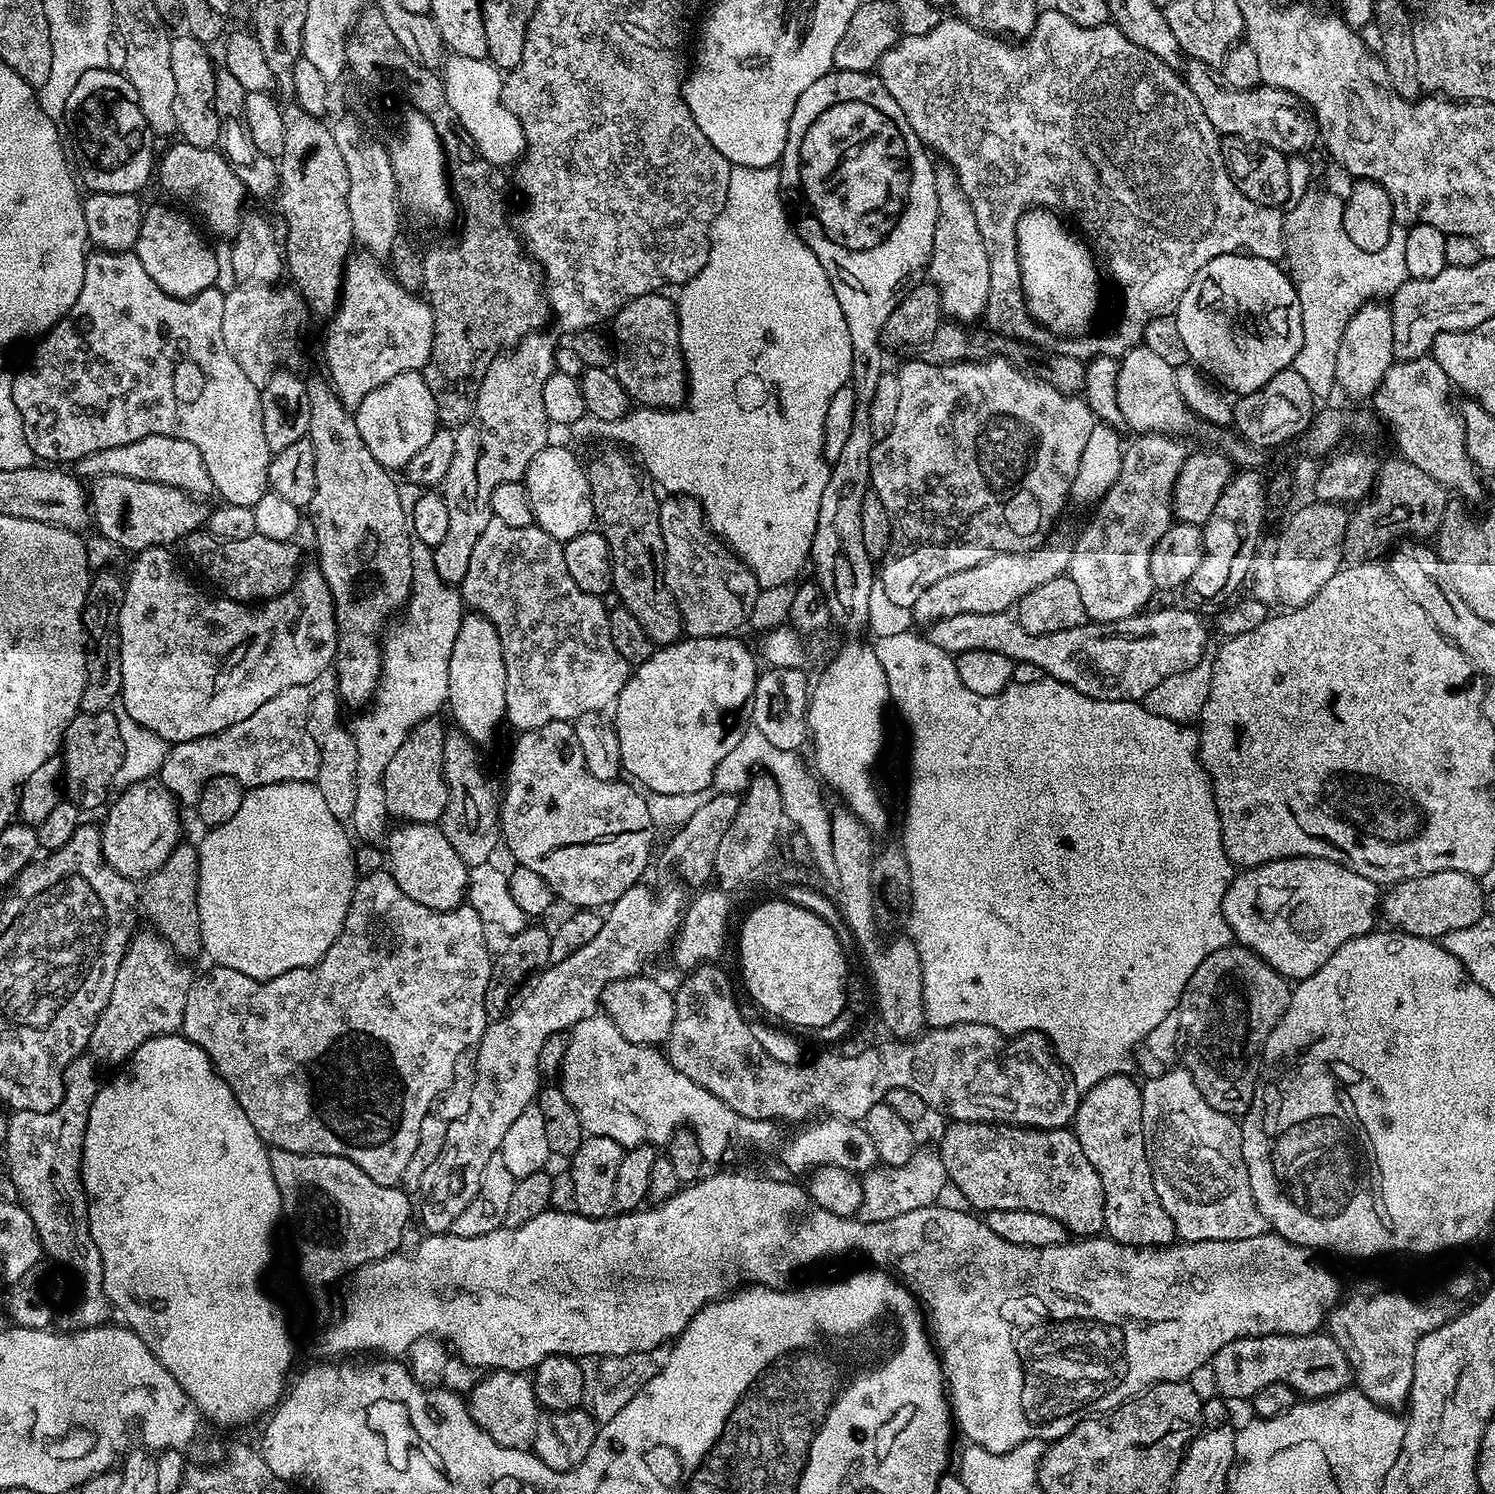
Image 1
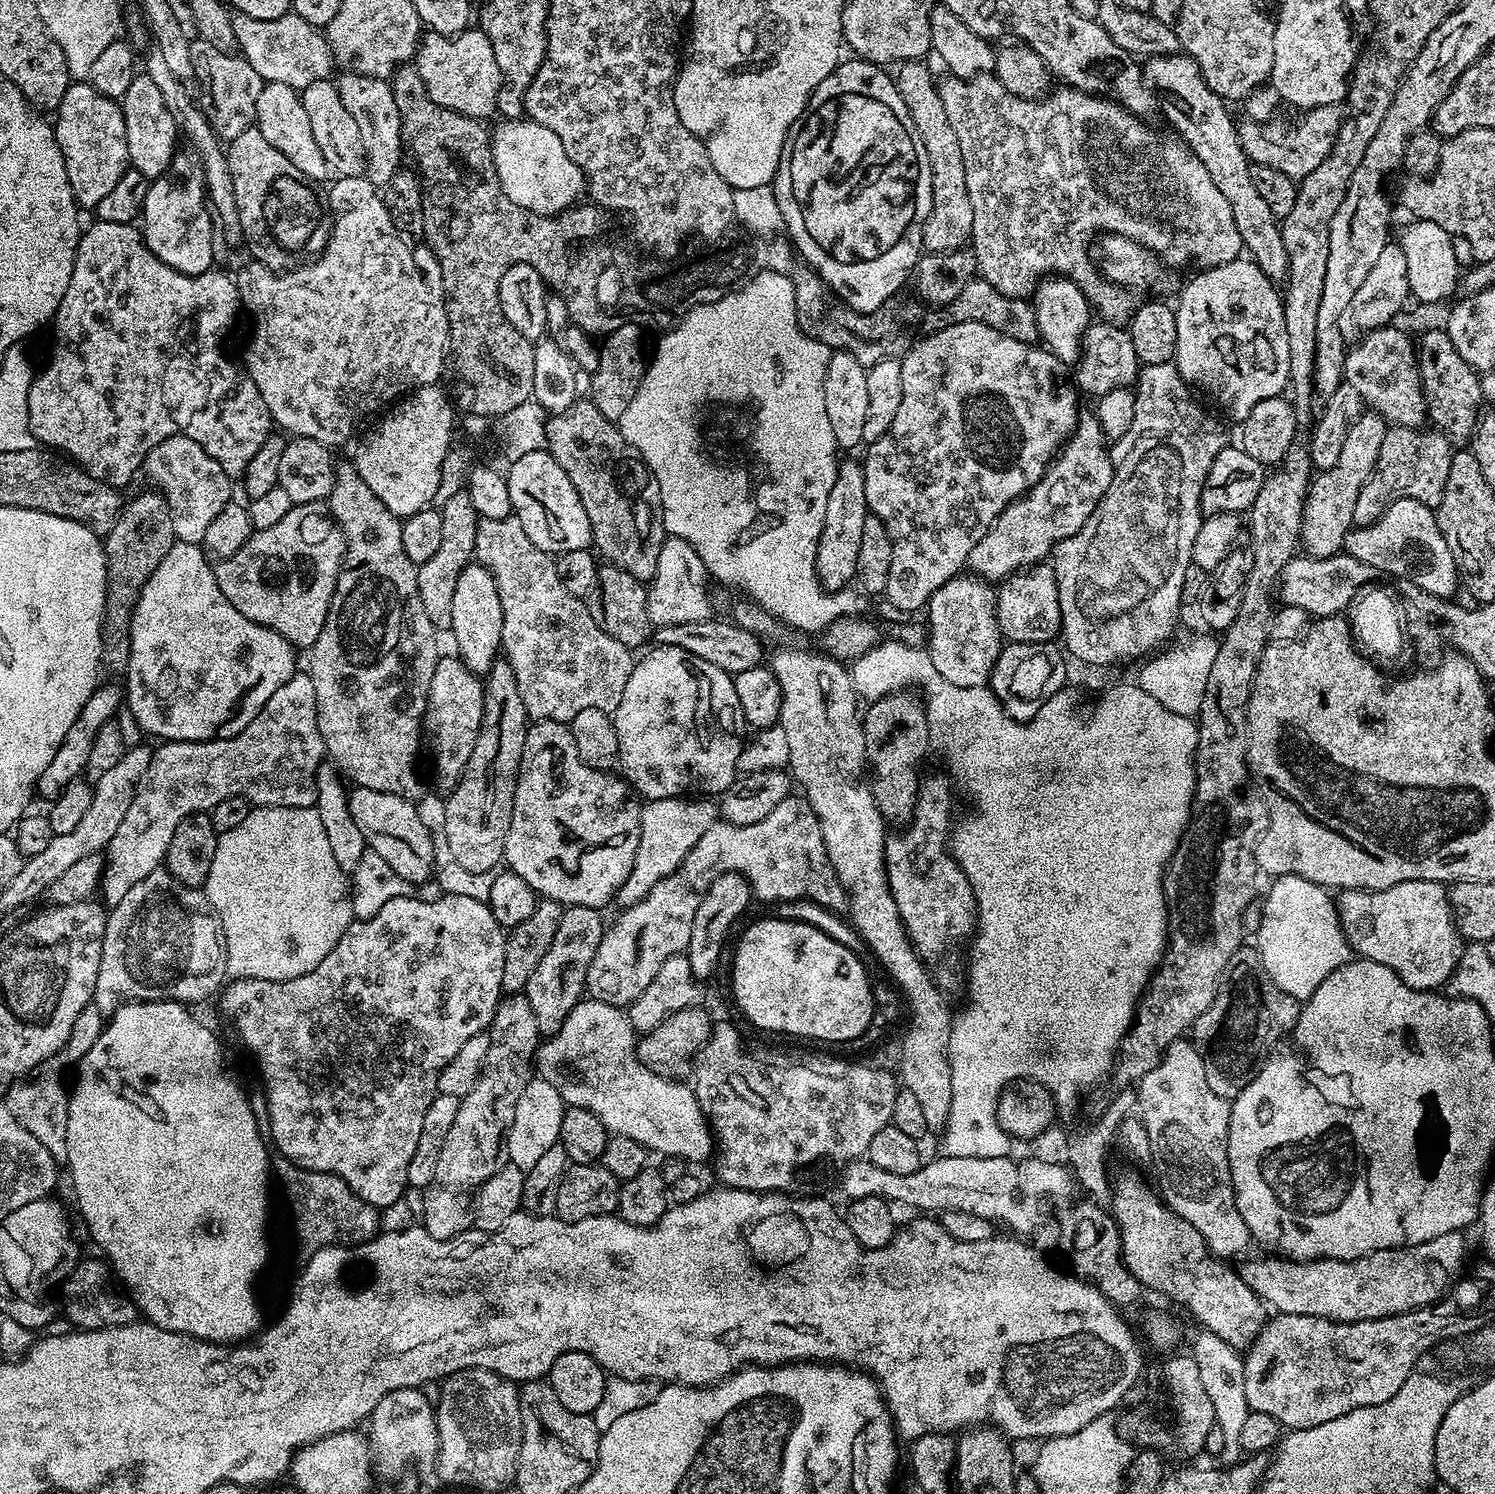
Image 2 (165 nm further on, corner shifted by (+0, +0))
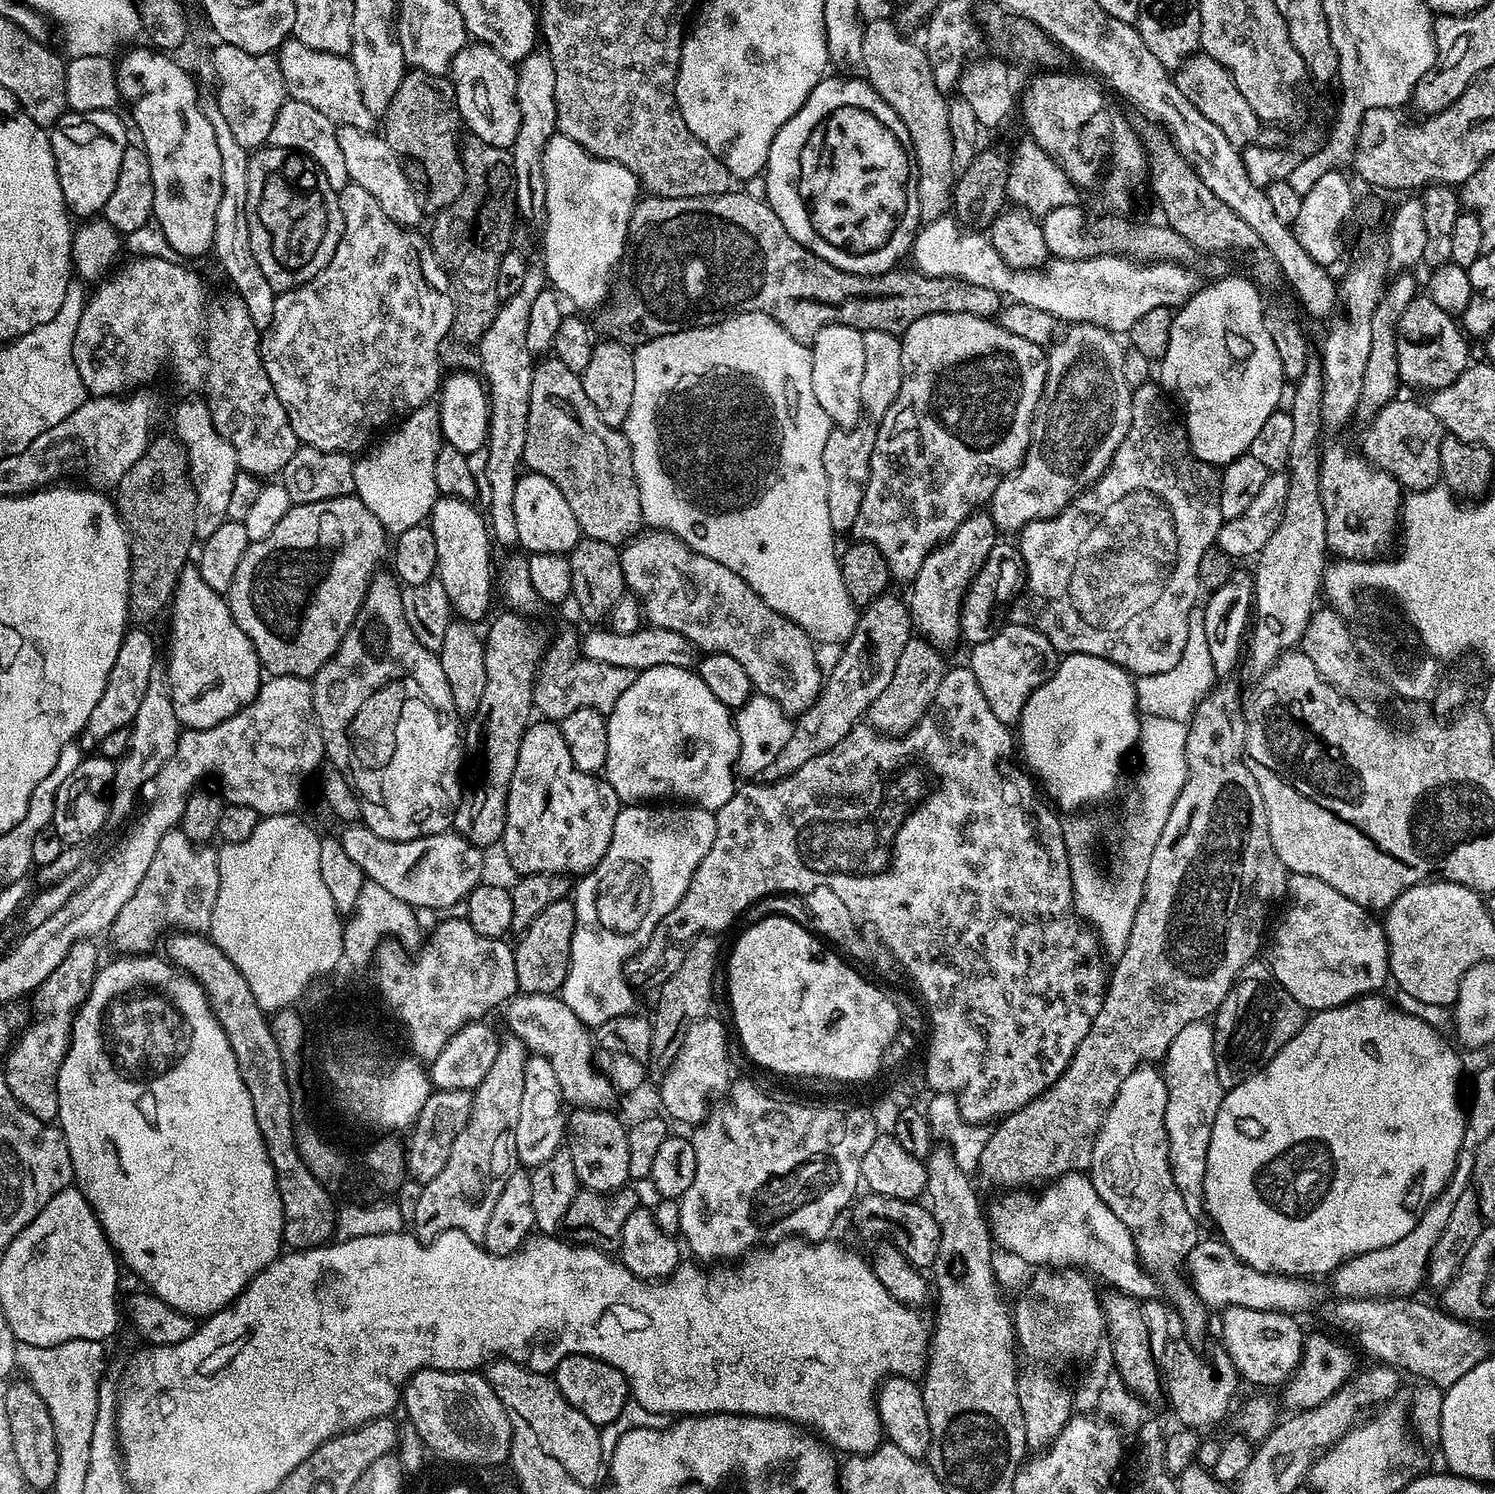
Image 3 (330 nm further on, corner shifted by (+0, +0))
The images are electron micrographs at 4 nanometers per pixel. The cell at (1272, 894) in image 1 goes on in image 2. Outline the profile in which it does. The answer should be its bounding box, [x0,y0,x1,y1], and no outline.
[1338,881,1466,992]

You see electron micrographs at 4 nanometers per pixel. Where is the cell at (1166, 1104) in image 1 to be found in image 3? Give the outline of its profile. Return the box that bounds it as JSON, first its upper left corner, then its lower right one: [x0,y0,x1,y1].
[1162,1020,1225,1218]

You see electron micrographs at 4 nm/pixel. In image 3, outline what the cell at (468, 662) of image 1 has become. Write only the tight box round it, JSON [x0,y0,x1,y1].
[430,495,492,622]

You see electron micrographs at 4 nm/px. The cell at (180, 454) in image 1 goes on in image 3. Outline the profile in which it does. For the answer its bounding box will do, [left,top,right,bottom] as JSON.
[174,398,242,542]

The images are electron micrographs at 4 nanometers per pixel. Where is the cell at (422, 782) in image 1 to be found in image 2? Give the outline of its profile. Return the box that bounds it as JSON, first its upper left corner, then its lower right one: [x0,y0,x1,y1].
[422,655,484,794]

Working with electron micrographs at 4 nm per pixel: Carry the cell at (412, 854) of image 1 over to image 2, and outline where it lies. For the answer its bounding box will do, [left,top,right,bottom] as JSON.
[348,785,436,886]

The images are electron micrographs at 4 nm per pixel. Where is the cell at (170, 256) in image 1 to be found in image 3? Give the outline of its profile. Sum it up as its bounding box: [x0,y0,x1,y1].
[115,47,222,257]

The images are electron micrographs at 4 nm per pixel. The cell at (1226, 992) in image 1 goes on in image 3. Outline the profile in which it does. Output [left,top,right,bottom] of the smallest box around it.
[1214,962,1306,1090]

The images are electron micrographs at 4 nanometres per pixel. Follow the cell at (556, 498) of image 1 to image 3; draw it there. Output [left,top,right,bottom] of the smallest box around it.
[514,472,582,553]

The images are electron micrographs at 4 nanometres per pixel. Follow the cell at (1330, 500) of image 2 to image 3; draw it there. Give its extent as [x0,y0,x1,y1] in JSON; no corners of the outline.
[1355,271,1418,422]

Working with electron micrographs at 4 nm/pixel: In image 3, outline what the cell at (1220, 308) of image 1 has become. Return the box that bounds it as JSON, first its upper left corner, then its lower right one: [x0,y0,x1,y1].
[1158,276,1286,466]

